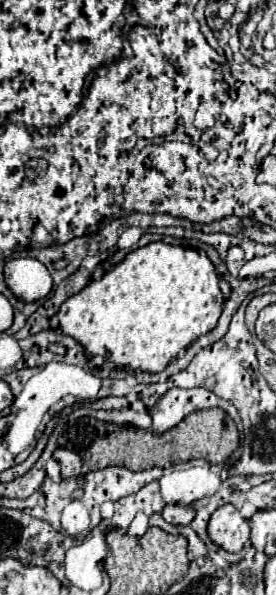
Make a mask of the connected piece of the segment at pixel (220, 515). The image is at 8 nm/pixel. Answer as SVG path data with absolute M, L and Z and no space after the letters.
M225 504L211 514L207 534L213 544L221 546L223 550L241 552L249 540L249 522L241 518L235 506Z

